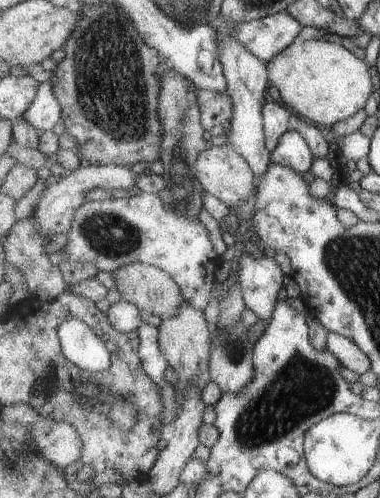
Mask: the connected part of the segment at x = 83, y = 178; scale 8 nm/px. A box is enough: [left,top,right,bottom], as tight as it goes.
[33,165,138,237]

